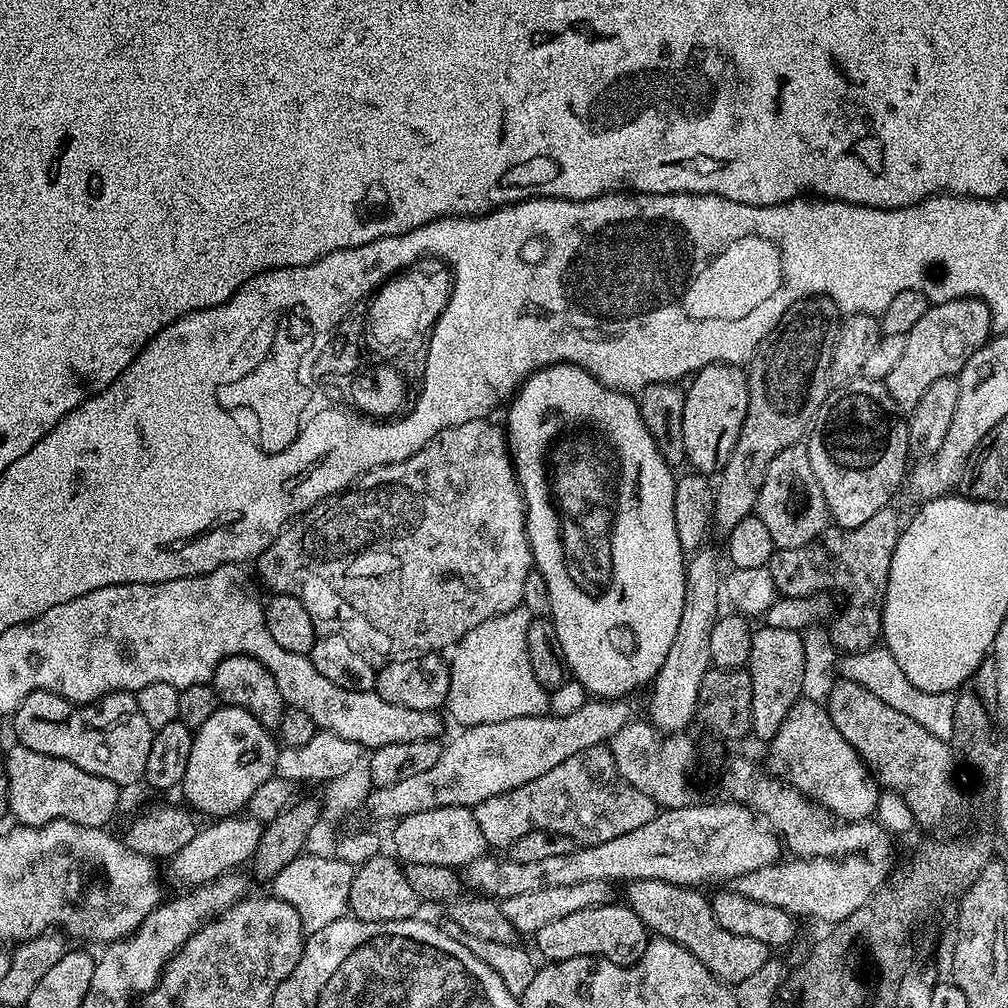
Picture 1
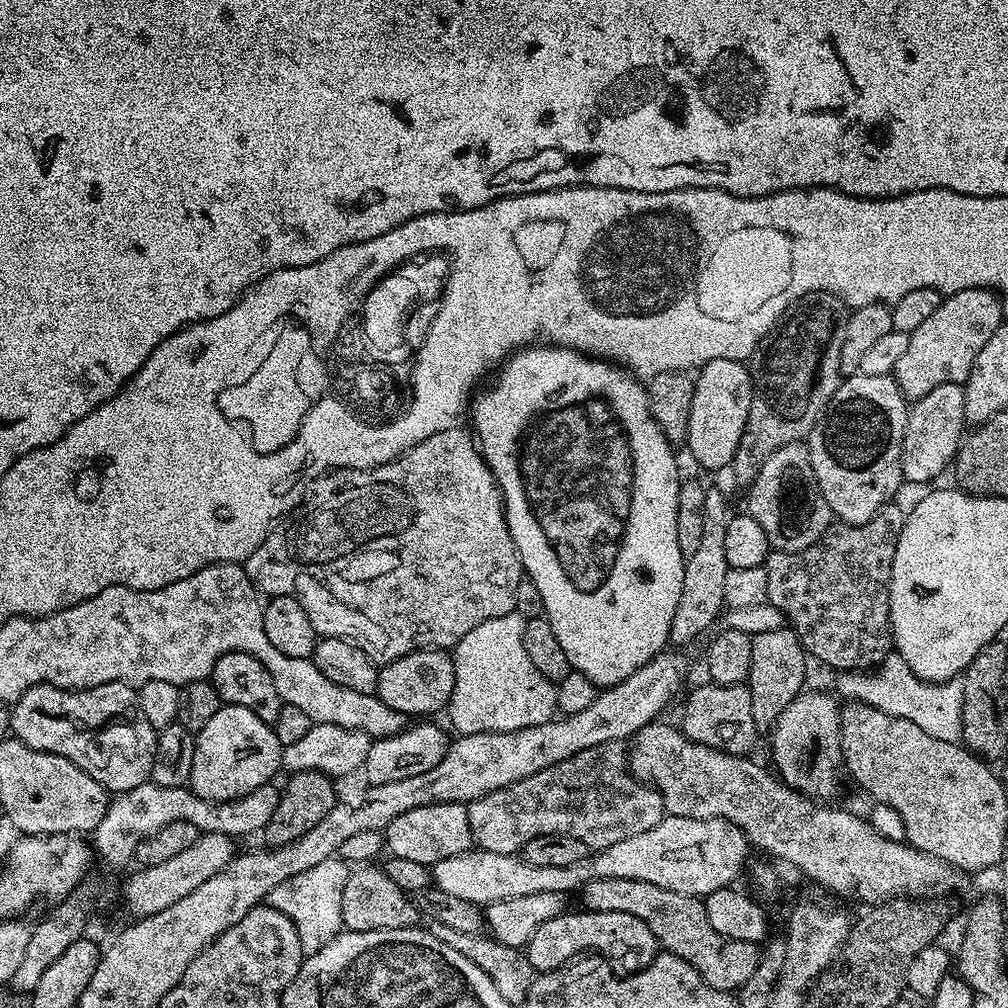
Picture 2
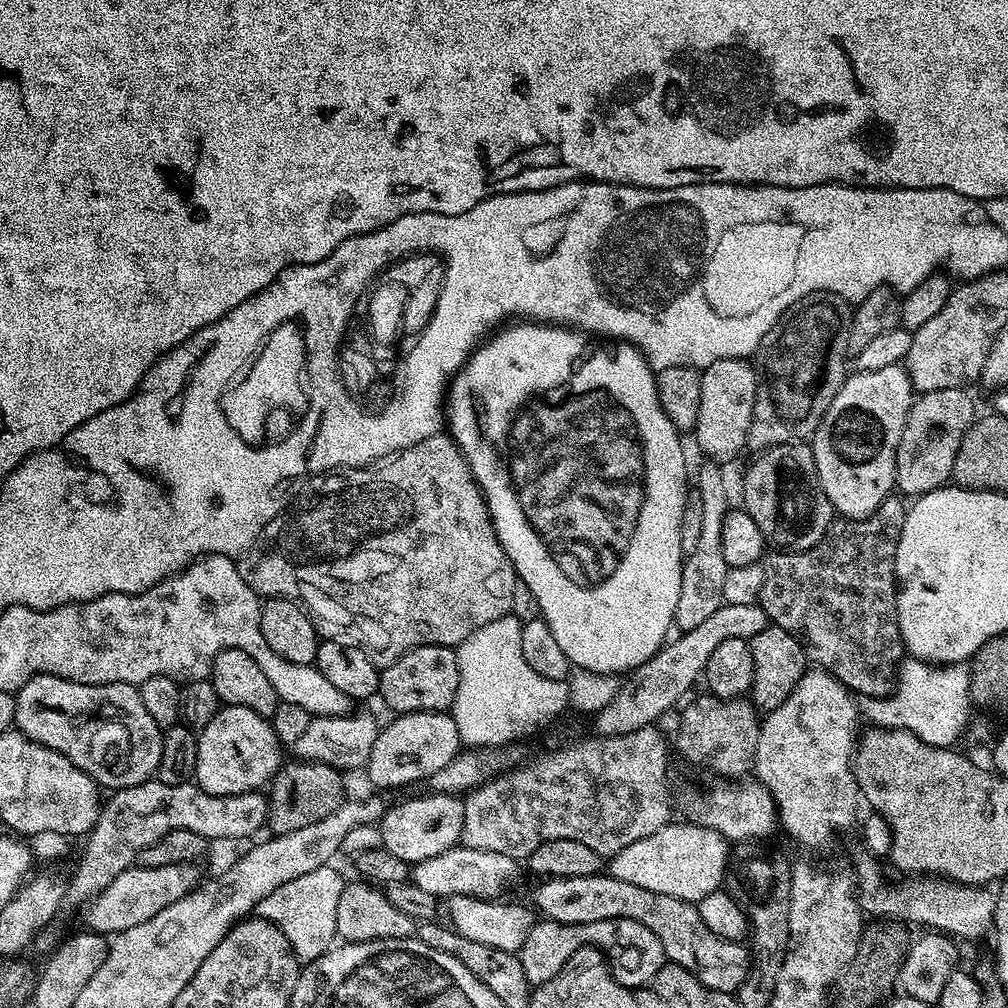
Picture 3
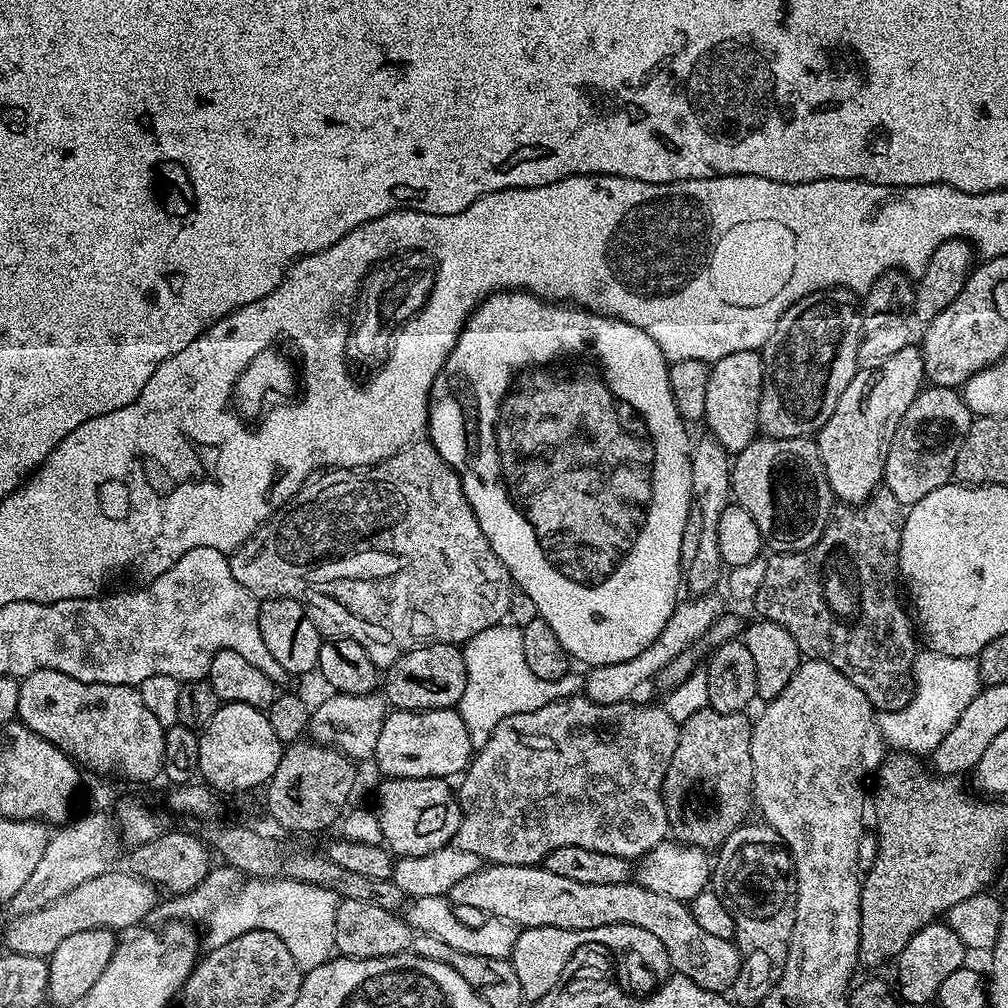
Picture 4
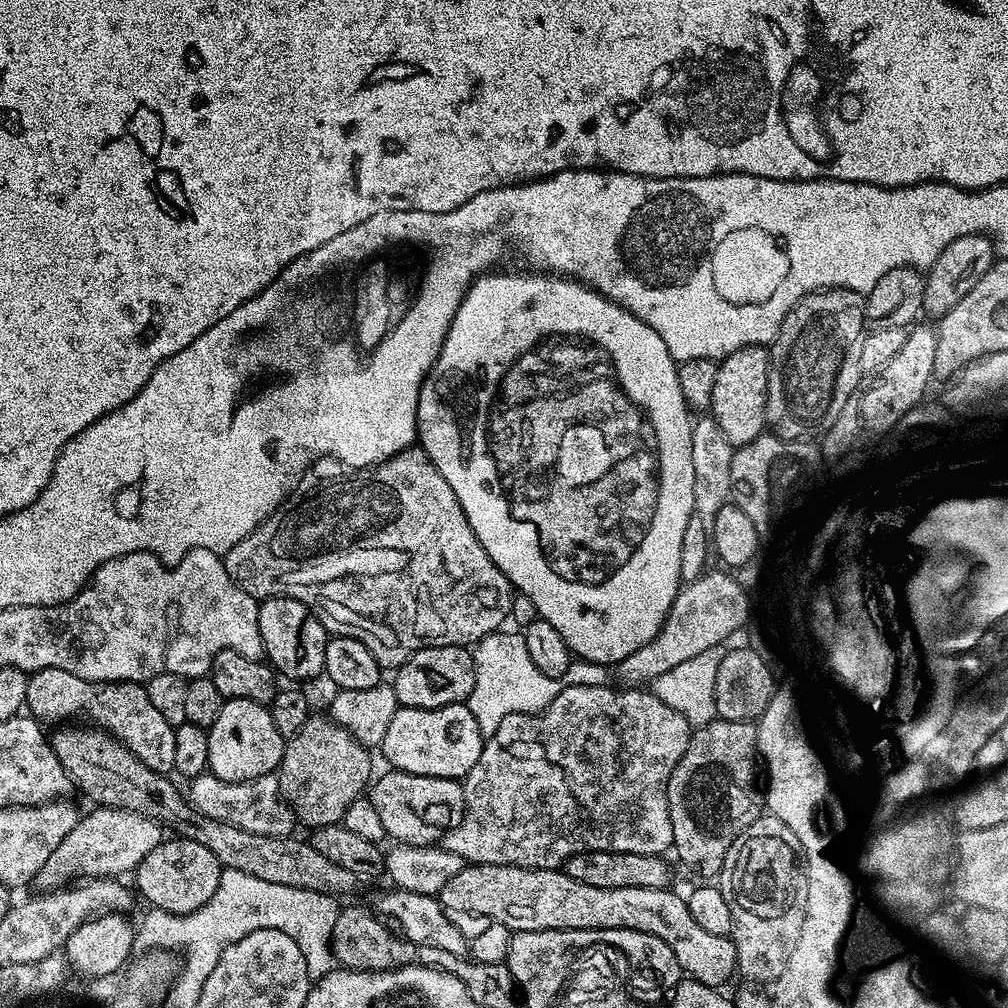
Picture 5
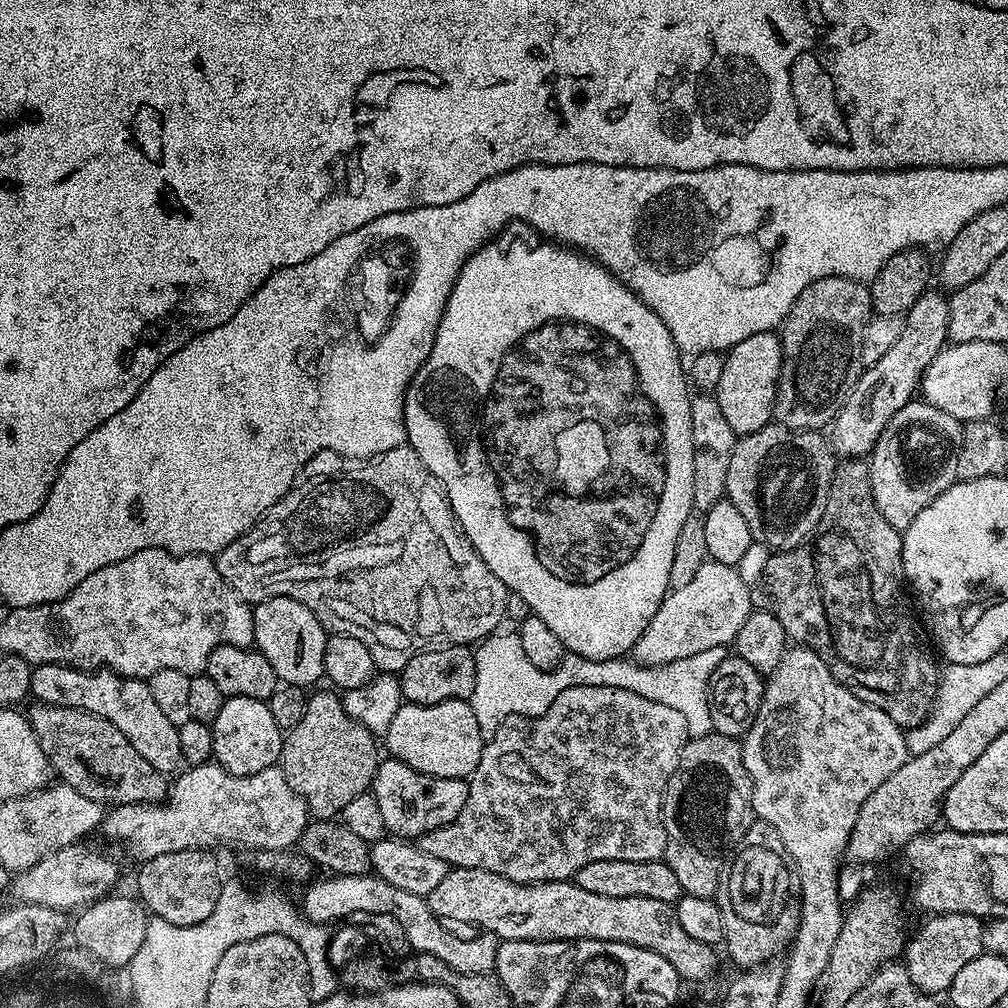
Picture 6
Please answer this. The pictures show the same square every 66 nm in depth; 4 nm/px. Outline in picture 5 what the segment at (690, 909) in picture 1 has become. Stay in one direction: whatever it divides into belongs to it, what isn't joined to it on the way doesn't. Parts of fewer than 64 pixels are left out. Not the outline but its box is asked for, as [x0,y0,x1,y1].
[438,864,737,989]

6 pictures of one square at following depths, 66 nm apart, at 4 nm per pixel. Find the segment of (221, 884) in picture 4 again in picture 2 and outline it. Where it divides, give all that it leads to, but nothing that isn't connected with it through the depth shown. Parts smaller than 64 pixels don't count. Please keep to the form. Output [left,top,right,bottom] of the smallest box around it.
[266,858,349,954]

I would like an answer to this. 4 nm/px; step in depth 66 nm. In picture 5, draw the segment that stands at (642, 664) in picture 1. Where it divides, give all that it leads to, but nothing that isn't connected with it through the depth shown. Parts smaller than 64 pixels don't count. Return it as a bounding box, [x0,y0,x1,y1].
[416,270,694,666]

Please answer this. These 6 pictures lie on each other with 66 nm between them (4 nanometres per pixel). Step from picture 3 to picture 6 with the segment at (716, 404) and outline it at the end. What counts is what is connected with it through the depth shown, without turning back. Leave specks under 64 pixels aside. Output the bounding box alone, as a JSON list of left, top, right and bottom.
[714,331,782,437]

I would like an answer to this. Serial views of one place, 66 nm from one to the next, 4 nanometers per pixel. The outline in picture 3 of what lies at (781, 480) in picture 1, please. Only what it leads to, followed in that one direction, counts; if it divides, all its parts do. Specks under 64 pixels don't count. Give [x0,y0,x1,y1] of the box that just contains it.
[742,442,832,552]

